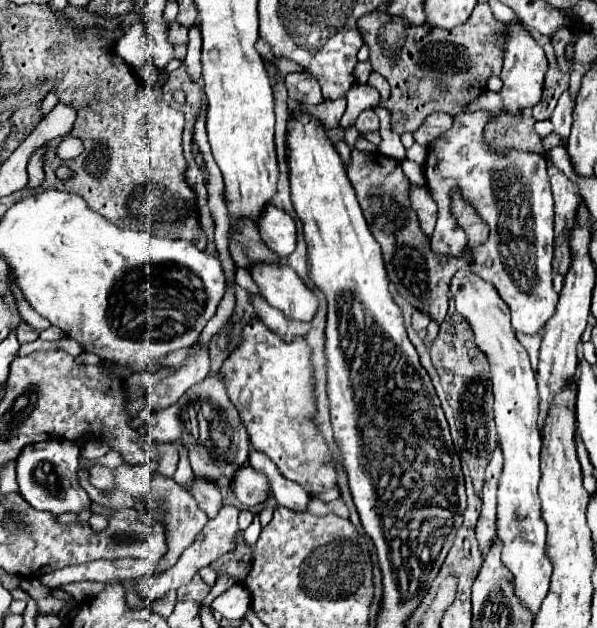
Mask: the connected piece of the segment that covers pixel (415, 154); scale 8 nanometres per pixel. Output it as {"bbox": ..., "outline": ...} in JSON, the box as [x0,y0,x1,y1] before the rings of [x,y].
{"bbox":[406,143,428,165],"outline":[[[414,143],[409,149],[406,150],[406,158],[408,160],[417,162],[424,165],[427,159],[428,150],[418,143]]]}

